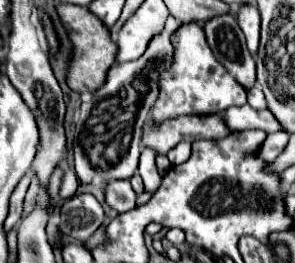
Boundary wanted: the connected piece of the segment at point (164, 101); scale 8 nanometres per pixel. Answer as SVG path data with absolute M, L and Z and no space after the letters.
M182 25L172 35L172 45L176 47L174 65L162 73L160 97L152 107L154 125L180 115L212 115L222 113L232 105L246 105L246 89L240 87L240 83L236 83L236 79L232 79L232 75L220 63L216 63L200 25Z

